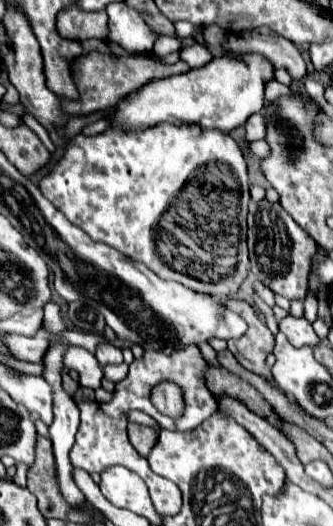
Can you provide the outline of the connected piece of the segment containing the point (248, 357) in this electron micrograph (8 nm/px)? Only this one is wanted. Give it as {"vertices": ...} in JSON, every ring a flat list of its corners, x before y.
{"vertices":[[224,299,224,305,228,309,234,309,238,315,242,315,248,323,248,331,240,339,230,339,228,349,234,353,238,363,246,367,248,371,260,373,268,379,272,379,270,369,266,367,266,355,274,349,274,335,268,329,268,325,256,315,254,307,240,299]]}

